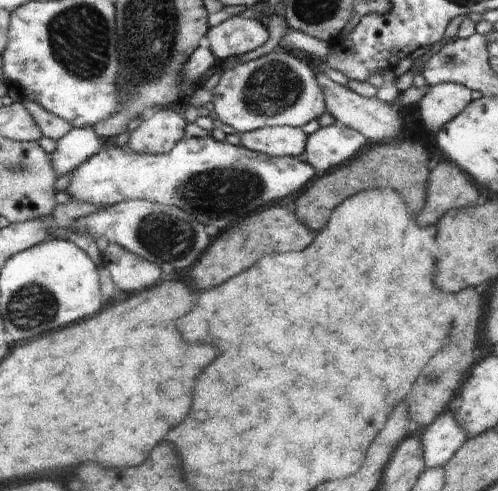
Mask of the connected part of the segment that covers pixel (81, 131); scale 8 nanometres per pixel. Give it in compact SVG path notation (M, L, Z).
M92 127L74 128L52 153L57 177L73 175L80 166L103 152L103 142Z

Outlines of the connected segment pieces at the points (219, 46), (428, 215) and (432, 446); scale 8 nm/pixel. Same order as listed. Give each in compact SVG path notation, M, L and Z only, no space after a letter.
M232 16L208 32L205 43L220 60L242 56L263 46L269 32L259 21Z
M440 157L428 180L428 204L418 216L420 224L432 226L444 212L476 204L478 190L480 186L466 172Z
M452 408L447 409L428 425L422 434L423 460L427 468L440 468L469 440L463 425L456 420Z

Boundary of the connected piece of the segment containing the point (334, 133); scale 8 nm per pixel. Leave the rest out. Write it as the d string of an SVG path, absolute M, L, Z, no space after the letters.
M336 122L310 136L301 159L322 176L351 162L369 143L362 133Z

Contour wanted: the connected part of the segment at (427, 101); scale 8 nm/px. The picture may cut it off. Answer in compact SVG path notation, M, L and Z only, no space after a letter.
M458 83L432 86L419 102L422 122L434 135L456 119L472 101L472 92Z

